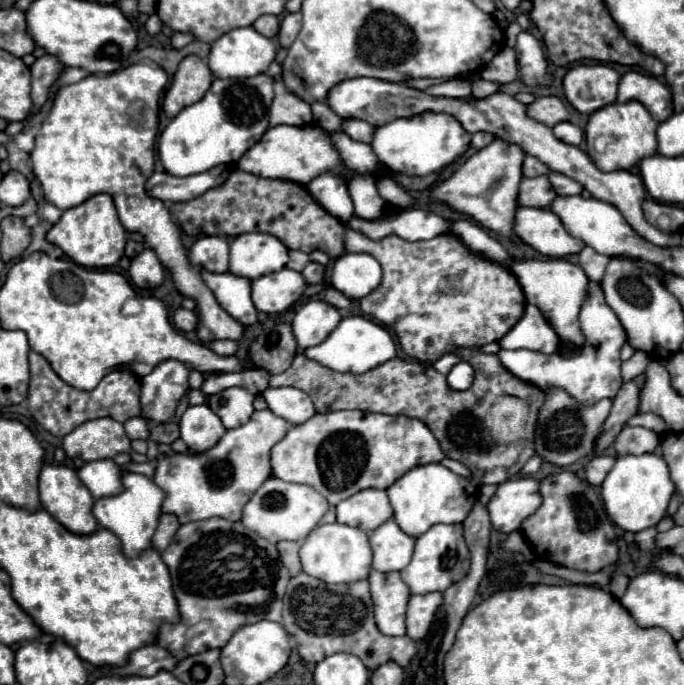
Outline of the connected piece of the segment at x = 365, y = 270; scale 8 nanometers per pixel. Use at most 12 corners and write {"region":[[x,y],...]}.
{"region":[[343,254],[329,282],[361,300],[379,286],[371,254]]}

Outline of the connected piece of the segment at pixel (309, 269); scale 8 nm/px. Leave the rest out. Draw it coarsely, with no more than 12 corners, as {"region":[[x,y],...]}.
{"region":[[309,262],[301,274],[307,284],[325,282],[325,266]]}

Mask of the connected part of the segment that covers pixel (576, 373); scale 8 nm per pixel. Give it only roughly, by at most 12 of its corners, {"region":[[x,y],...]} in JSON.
{"region":[[589,282],[579,312],[585,344],[499,350],[501,364],[541,390],[561,388],[583,406],[623,384],[625,328]]}

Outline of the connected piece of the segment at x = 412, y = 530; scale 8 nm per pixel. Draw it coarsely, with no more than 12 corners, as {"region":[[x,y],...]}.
{"region":[[443,464],[411,468],[391,488],[407,536],[463,522],[477,488]]}

